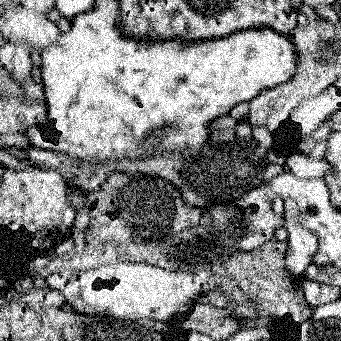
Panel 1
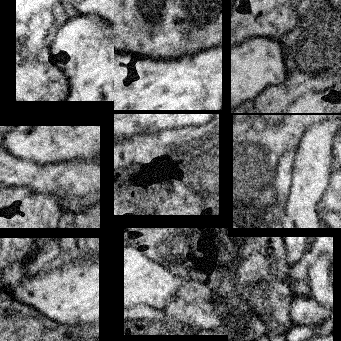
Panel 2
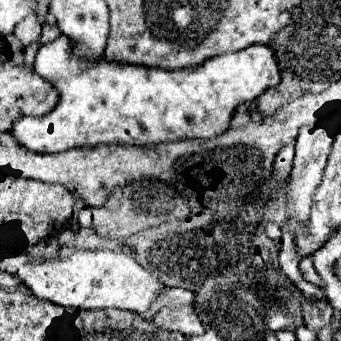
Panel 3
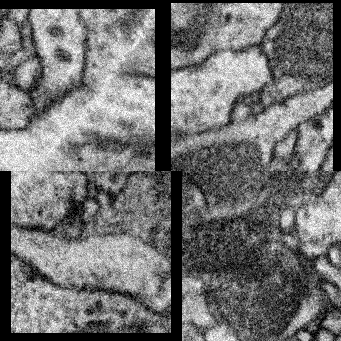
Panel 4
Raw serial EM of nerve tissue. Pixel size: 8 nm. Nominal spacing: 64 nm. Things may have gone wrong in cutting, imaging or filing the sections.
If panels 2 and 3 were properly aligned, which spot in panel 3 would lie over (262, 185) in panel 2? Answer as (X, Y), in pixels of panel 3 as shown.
(257, 184)

